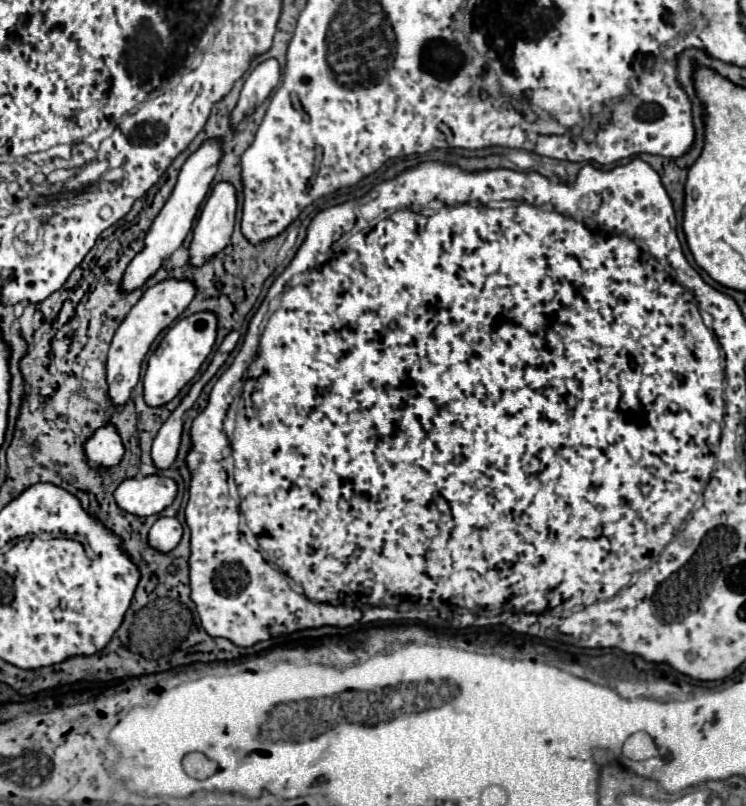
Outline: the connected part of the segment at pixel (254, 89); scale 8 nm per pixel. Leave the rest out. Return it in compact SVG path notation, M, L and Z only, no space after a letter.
M266 59L258 63L252 73L246 77L238 105L232 113L232 127L236 127L246 115L250 115L258 105L264 103L264 99L270 95L270 91L280 83L280 65L276 59Z

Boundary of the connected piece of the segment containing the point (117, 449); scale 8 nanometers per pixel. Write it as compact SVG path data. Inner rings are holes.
M112 425L98 429L86 443L86 457L92 467L118 465L124 455L124 445Z

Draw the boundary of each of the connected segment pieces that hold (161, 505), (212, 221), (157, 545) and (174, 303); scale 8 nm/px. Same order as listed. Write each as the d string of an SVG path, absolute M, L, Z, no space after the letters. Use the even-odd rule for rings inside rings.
M154 473L140 479L124 479L114 491L114 499L124 511L138 517L148 517L170 507L176 493L178 485L174 479Z
M220 181L212 187L212 193L200 213L190 243L192 265L202 265L212 255L222 251L232 235L236 213L236 187L228 181Z
M160 517L148 533L150 545L162 553L172 551L180 543L180 537L182 537L182 523L176 517Z
M164 279L154 287L146 289L142 299L130 309L130 313L118 327L108 351L108 385L110 385L112 403L122 405L130 399L132 389L140 381L140 365L150 345L160 335L160 331L172 325L174 319L190 305L194 295L196 295L196 285L192 279Z

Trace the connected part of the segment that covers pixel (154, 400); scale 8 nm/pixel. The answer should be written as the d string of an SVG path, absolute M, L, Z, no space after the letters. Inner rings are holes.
M200 311L180 319L166 331L160 345L148 359L148 369L144 375L144 399L148 405L156 407L172 401L178 395L178 391L198 373L198 369L202 367L202 363L214 347L216 327L218 317L212 311Z

